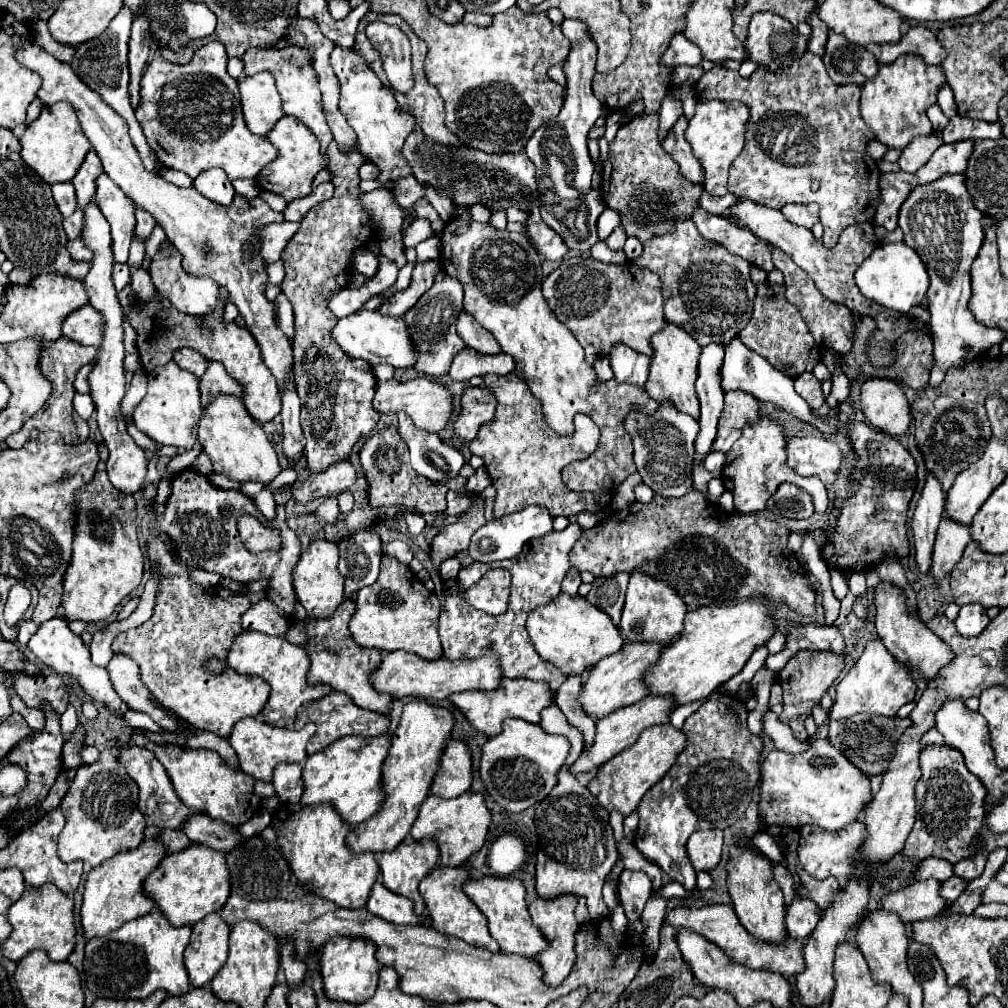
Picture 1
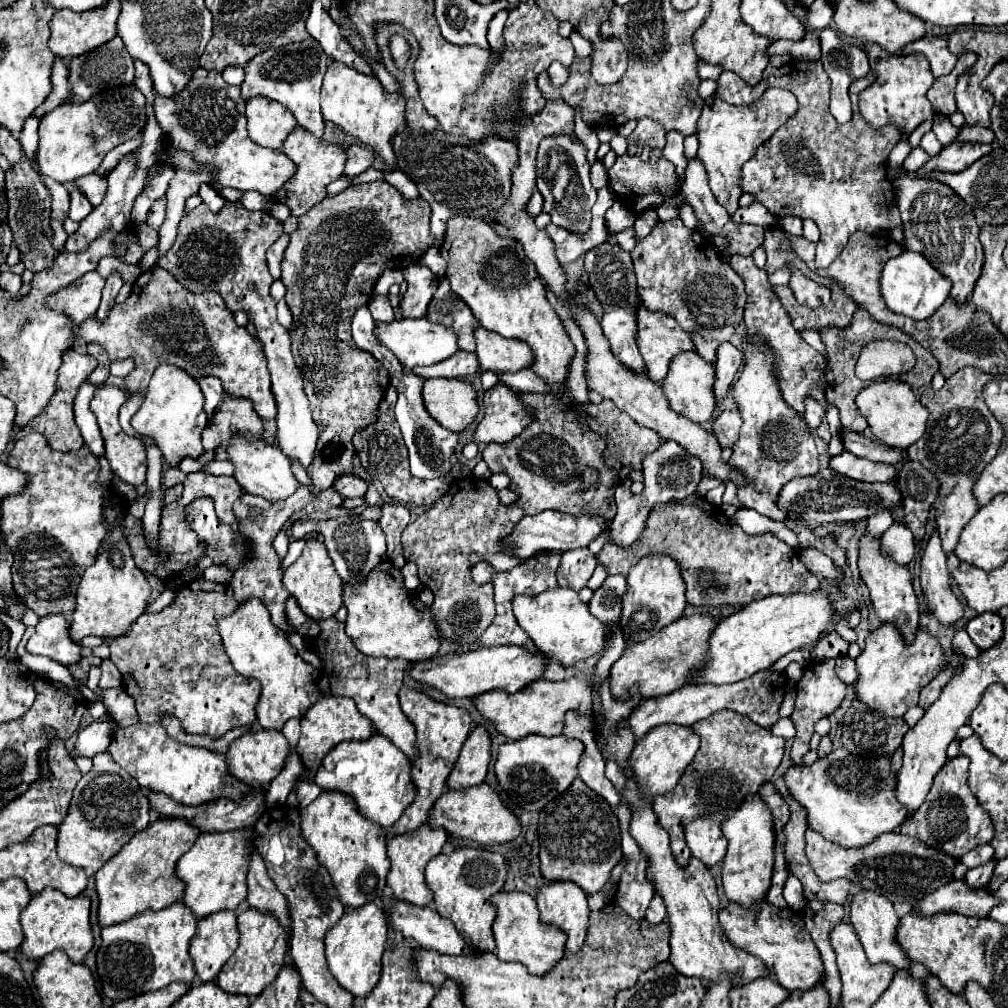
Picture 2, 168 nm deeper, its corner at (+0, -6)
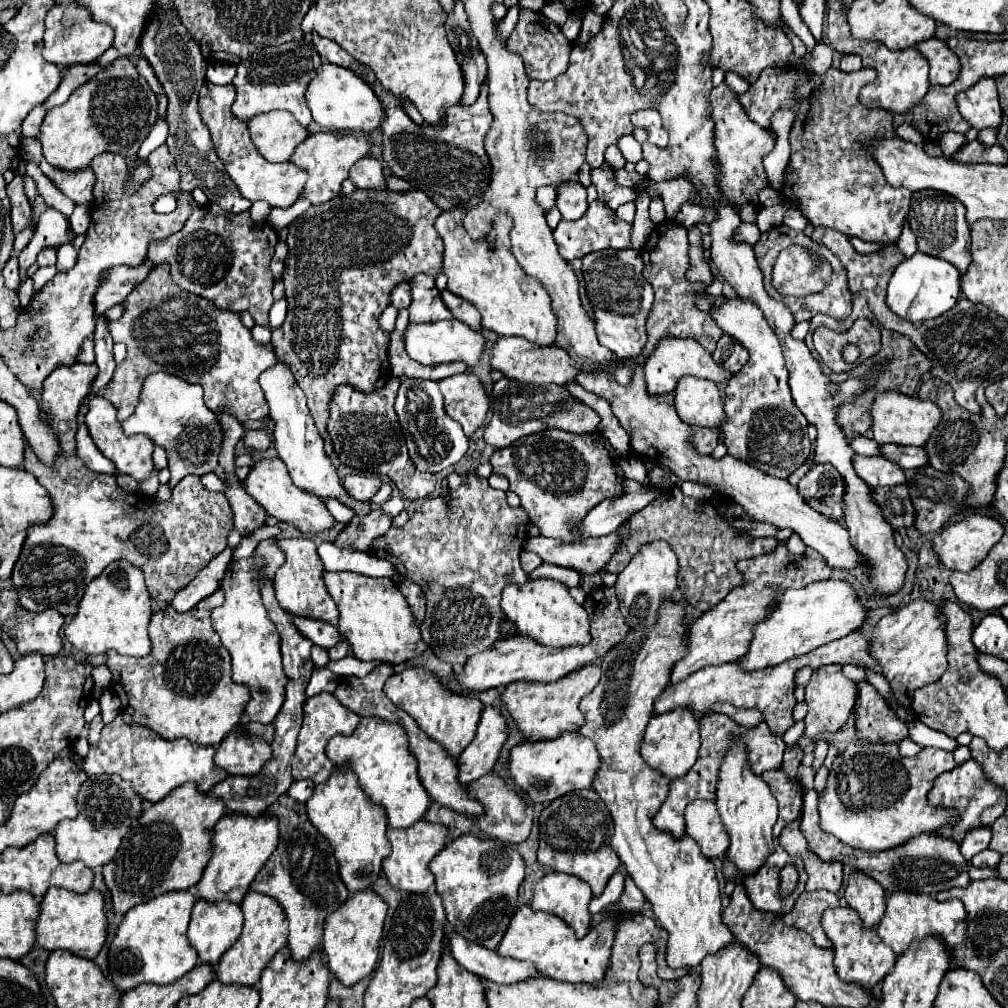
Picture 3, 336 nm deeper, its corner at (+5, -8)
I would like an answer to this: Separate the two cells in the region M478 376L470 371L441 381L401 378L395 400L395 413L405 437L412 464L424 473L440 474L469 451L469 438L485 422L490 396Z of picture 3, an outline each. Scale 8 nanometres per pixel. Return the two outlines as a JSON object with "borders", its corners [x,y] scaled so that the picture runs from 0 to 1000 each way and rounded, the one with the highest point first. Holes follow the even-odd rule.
{"borders":[[[[466,368],[460,369],[443,376],[435,378],[437,390],[439,394],[440,408],[444,414],[449,415],[453,421],[458,423],[458,427],[462,434],[468,434],[469,430],[481,419],[482,410],[486,404],[486,393],[480,387],[479,381],[474,373]]],[[[398,375],[397,385],[394,388],[392,397],[392,410],[395,414],[395,419],[399,425],[399,430],[402,434],[402,440],[407,452],[409,460],[413,466],[421,469],[437,470],[437,468],[446,464],[465,447],[465,434],[460,432],[458,423],[453,421],[449,415],[444,414],[440,408],[439,394],[437,390],[437,385],[434,378],[414,375]]]]}

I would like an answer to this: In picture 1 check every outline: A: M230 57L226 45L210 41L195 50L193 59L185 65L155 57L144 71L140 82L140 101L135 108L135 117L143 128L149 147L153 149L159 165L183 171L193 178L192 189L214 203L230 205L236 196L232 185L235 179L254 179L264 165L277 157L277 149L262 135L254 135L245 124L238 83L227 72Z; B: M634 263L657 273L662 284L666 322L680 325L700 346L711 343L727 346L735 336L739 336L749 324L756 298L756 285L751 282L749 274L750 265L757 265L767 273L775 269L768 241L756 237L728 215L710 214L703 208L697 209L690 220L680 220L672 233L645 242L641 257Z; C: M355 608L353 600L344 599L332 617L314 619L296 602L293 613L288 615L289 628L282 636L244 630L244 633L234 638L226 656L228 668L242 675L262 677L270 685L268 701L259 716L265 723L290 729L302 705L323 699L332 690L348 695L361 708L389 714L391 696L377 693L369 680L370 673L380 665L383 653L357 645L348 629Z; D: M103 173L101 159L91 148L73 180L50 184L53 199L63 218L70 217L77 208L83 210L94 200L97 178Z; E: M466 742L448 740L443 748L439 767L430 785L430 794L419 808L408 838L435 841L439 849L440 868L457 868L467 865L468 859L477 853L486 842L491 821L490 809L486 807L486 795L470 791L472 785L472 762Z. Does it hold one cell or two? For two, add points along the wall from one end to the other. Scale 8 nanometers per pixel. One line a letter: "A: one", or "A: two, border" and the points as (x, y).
A: two, border (193, 178), (203, 170), (219, 167), (231, 181)
B: two, border (690, 220), (707, 240), (722, 244), (732, 254), (741, 256), (750, 264)
C: two, border (282, 635), (305, 651), (309, 659), (306, 681), (313, 686), (327, 684), (332, 689)
D: two, border (69, 182), (73, 185), (78, 207)
E: two, border (469, 790), (451, 798), (430, 794)

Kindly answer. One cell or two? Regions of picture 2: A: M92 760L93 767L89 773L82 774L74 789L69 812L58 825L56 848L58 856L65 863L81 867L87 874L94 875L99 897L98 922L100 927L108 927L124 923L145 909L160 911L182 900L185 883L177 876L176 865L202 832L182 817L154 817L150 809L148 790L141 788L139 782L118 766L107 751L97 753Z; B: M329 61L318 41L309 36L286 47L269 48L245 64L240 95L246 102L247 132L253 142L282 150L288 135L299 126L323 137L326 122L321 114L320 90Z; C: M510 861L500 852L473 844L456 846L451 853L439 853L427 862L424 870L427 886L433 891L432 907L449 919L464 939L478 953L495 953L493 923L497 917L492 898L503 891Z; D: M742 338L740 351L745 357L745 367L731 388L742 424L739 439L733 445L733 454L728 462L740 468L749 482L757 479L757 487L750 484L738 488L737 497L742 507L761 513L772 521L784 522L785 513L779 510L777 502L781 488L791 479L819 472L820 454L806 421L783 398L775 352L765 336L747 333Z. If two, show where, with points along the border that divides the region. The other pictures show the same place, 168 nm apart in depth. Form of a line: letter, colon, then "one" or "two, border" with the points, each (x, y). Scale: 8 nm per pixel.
A: two, border (153, 816), (115, 856), (111, 857), (92, 874)
B: two, border (245, 101), (258, 95), (278, 101), (292, 114), (300, 125)
C: one
D: one

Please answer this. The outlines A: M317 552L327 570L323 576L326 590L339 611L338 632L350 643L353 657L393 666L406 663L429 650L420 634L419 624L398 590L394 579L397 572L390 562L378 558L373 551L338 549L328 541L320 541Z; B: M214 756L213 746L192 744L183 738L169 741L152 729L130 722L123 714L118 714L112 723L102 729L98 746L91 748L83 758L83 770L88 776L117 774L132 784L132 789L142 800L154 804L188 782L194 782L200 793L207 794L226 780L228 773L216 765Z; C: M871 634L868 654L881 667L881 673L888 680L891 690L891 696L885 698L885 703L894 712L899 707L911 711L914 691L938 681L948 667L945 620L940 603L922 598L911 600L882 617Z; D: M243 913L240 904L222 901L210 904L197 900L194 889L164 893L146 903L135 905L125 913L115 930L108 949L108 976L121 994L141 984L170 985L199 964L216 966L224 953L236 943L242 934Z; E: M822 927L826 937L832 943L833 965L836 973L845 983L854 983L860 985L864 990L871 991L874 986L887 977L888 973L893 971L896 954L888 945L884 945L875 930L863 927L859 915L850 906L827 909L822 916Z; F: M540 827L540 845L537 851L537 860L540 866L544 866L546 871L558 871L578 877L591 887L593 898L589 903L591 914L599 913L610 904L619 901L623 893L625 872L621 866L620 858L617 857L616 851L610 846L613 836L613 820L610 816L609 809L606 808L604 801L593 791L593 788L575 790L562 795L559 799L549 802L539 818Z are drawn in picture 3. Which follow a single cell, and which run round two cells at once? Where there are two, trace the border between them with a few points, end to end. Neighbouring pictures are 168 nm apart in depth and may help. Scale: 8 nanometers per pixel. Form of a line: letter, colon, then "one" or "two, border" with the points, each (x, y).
A: two, border (327, 570), (347, 569), (372, 576), (389, 576), (393, 578)
B: one
C: one
D: two, border (196, 899), (191, 908), (186, 935), (199, 963)
E: one
F: two, border (621, 867), (609, 877), (601, 892), (593, 896)

